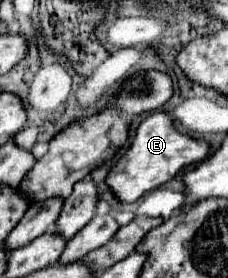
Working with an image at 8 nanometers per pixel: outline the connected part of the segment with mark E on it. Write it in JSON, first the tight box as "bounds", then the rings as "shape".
{"bounds":[106,112,210,202],"shape":[[[154,112],[140,122],[136,136],[130,142],[130,148],[110,168],[106,184],[120,202],[136,202],[140,196],[166,184],[186,166],[202,162],[208,156],[208,150],[210,150],[208,142],[180,134],[174,122],[166,118],[166,112]]]}

